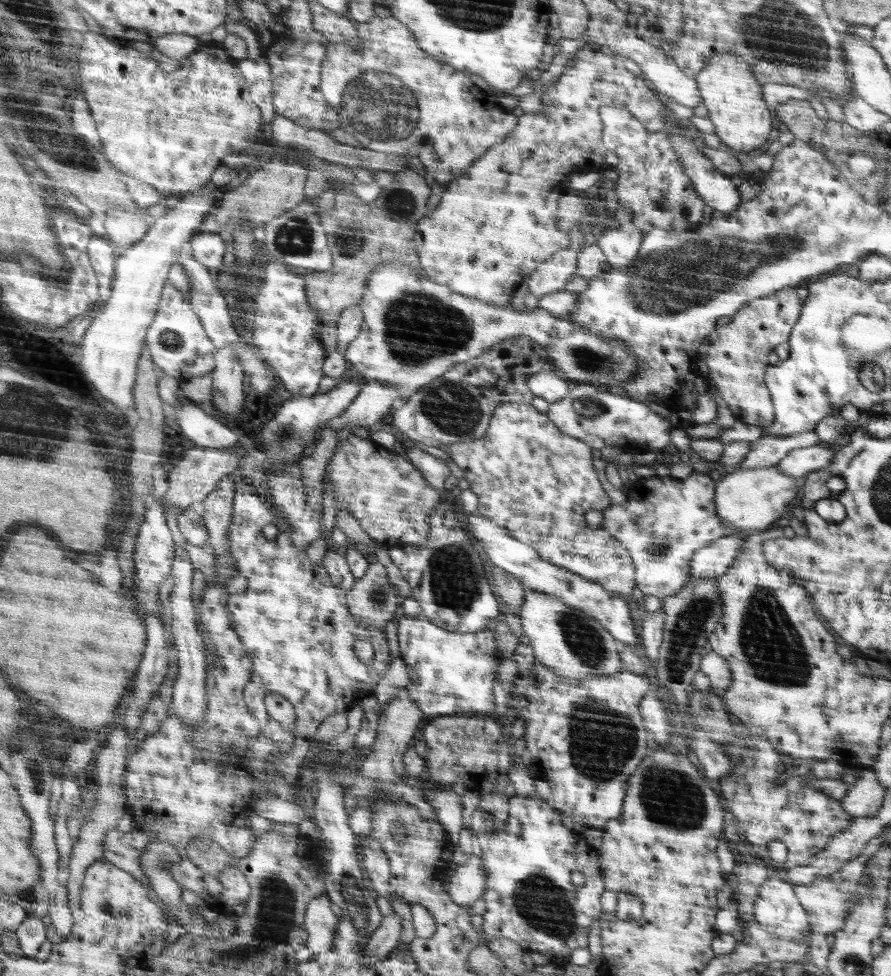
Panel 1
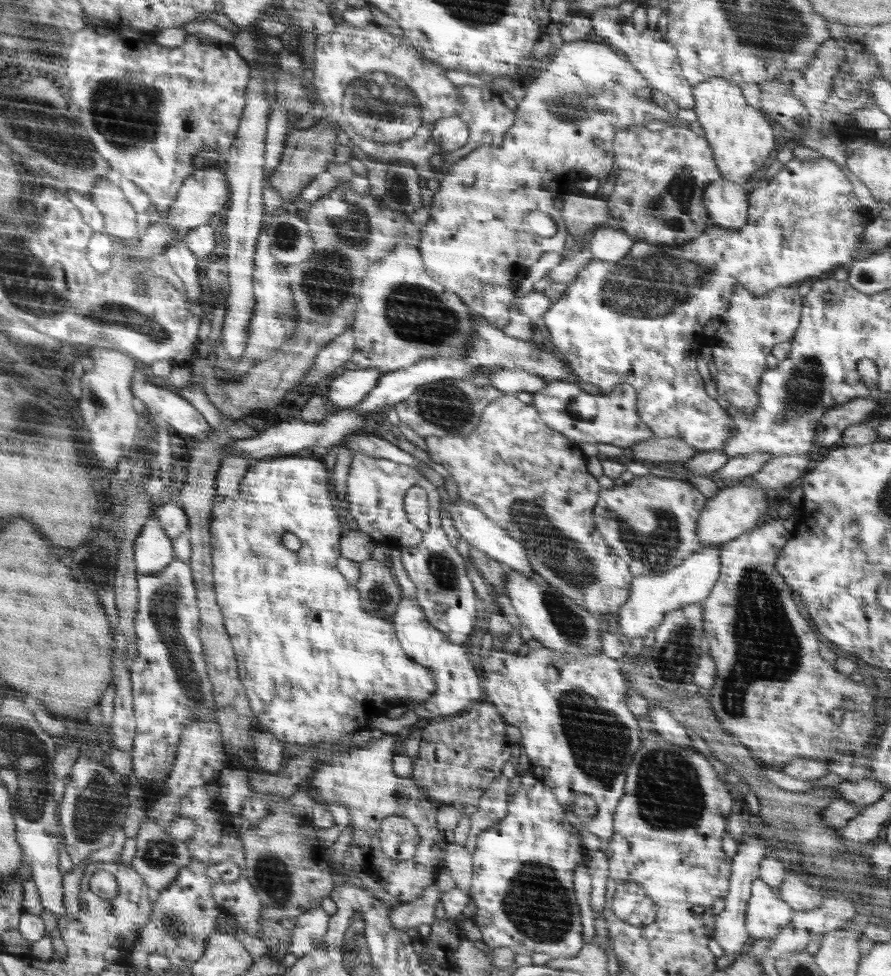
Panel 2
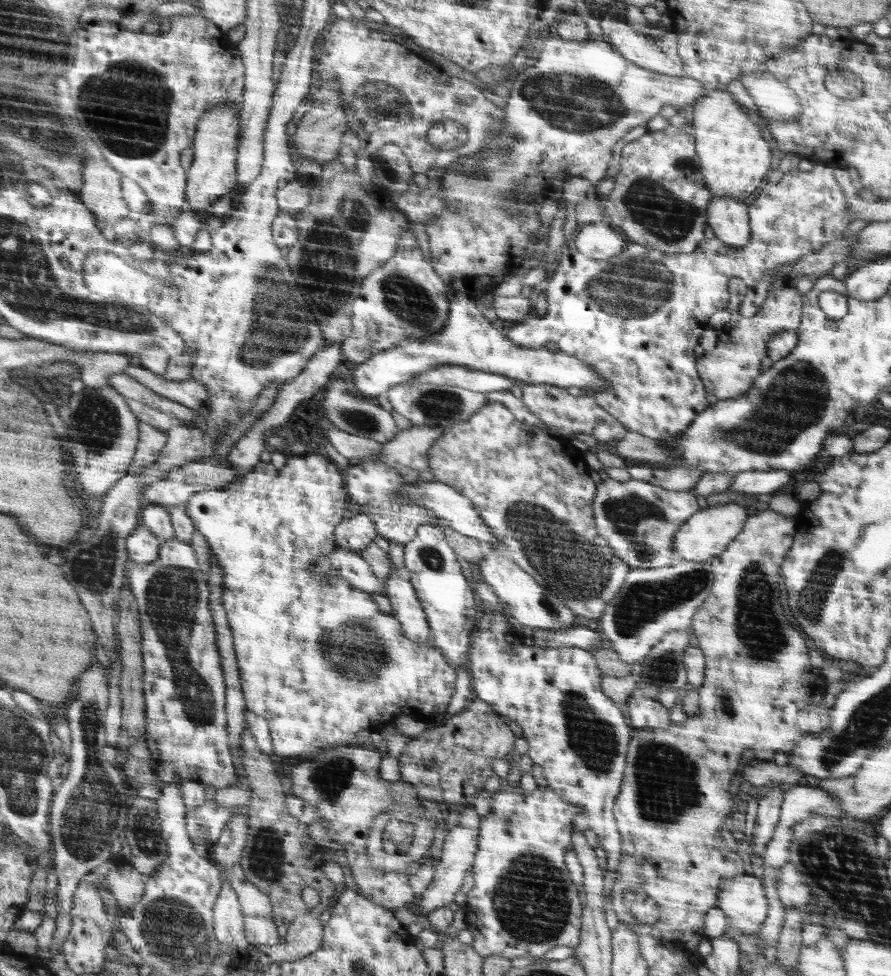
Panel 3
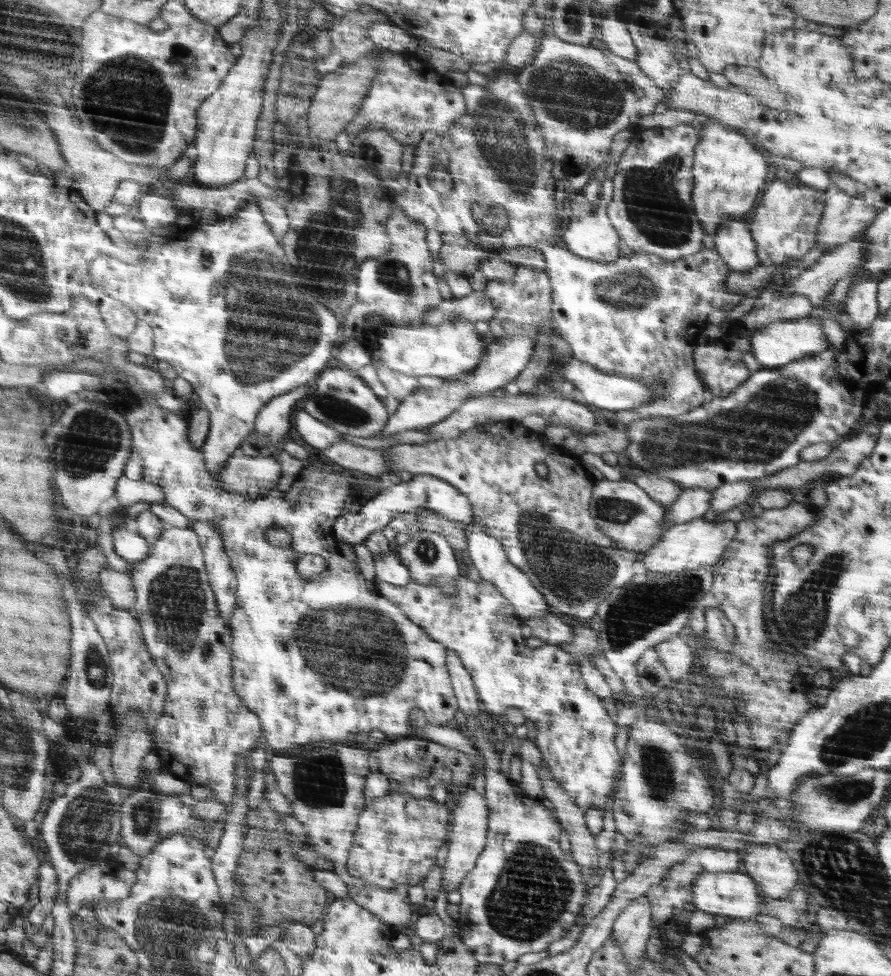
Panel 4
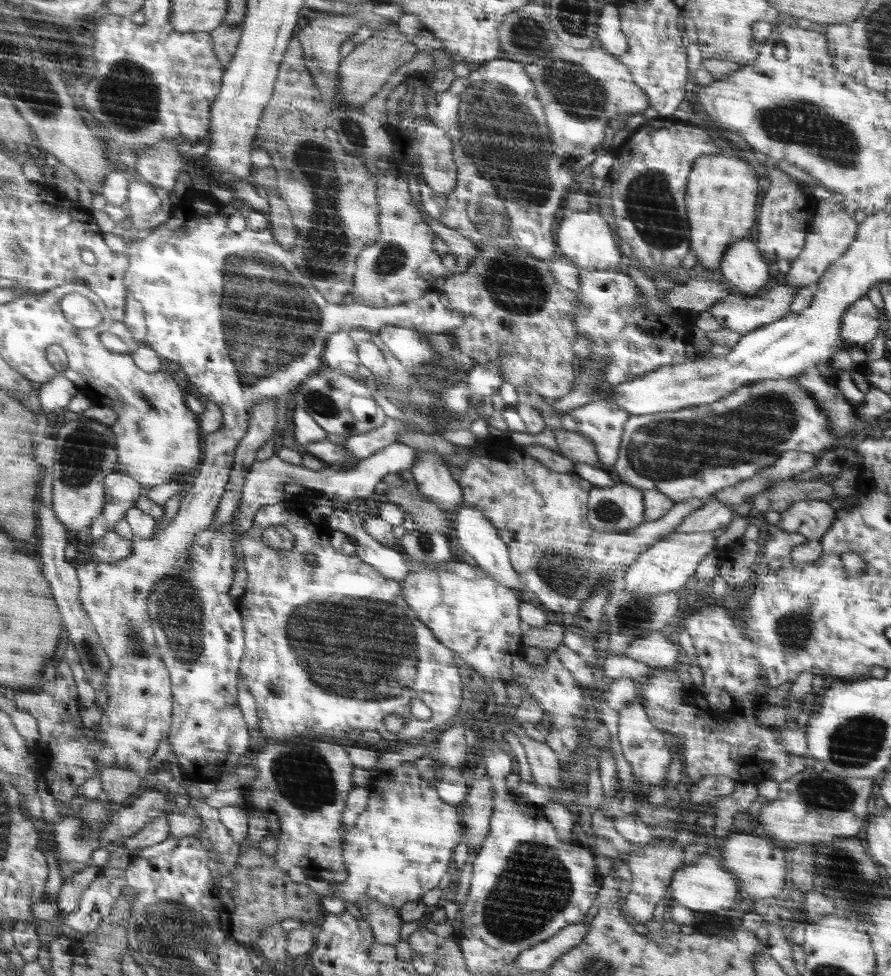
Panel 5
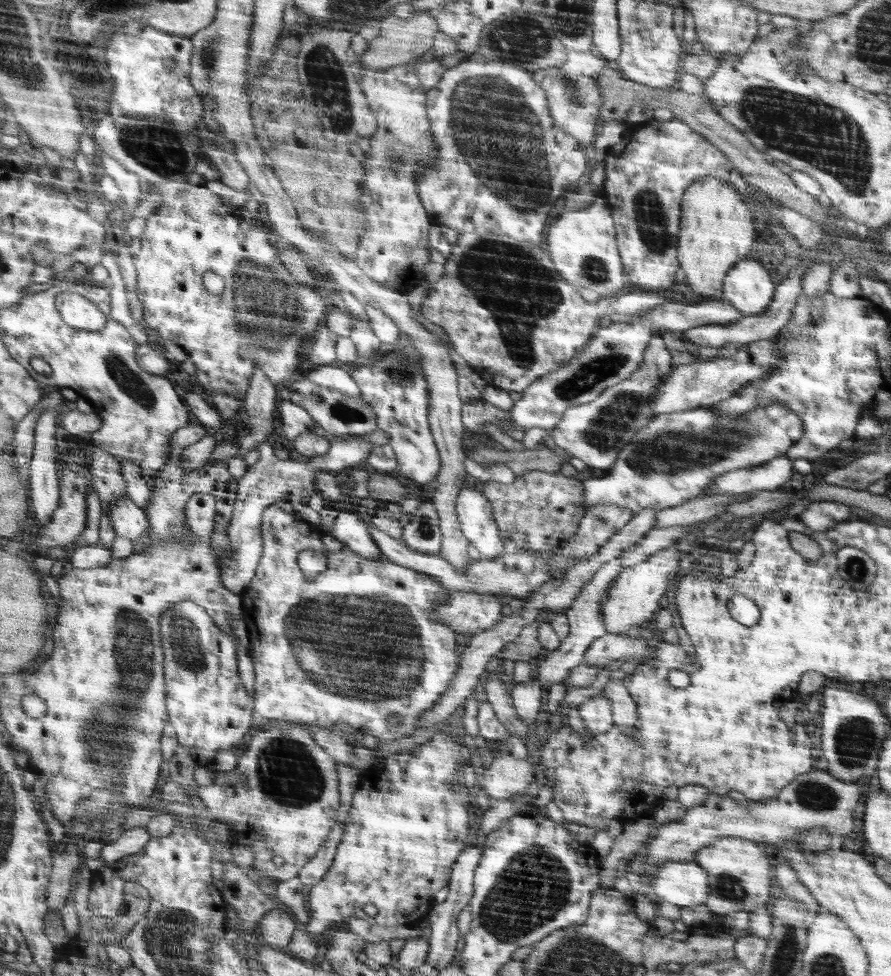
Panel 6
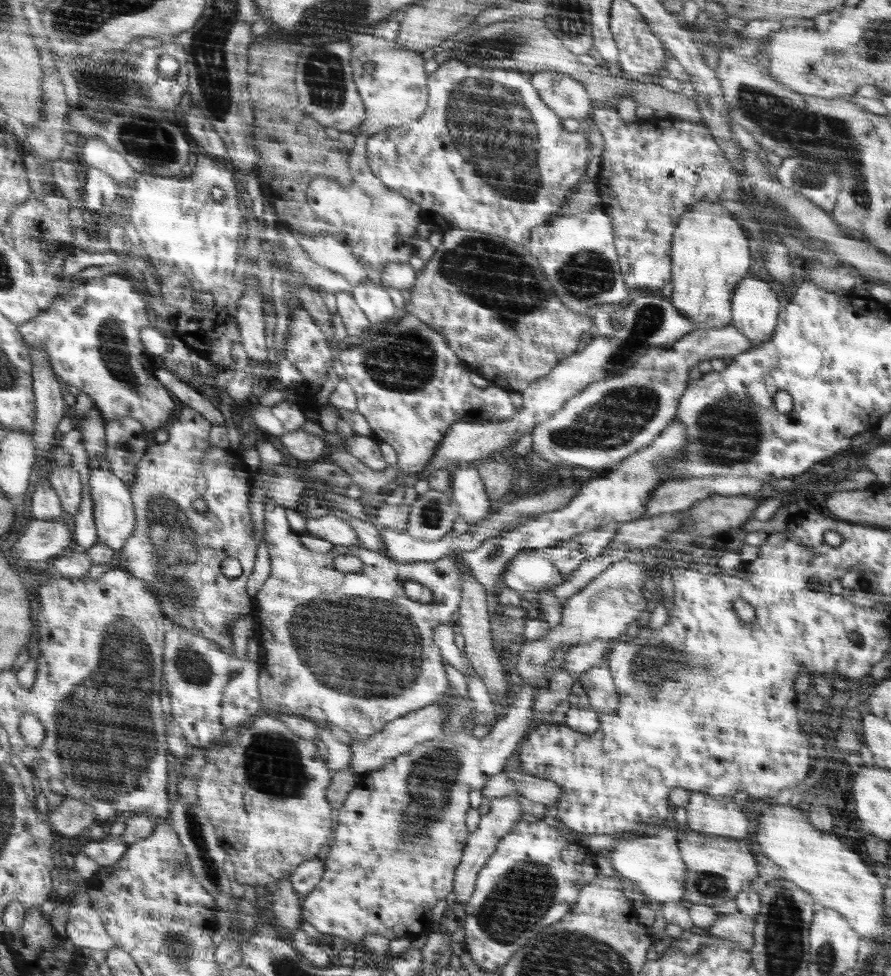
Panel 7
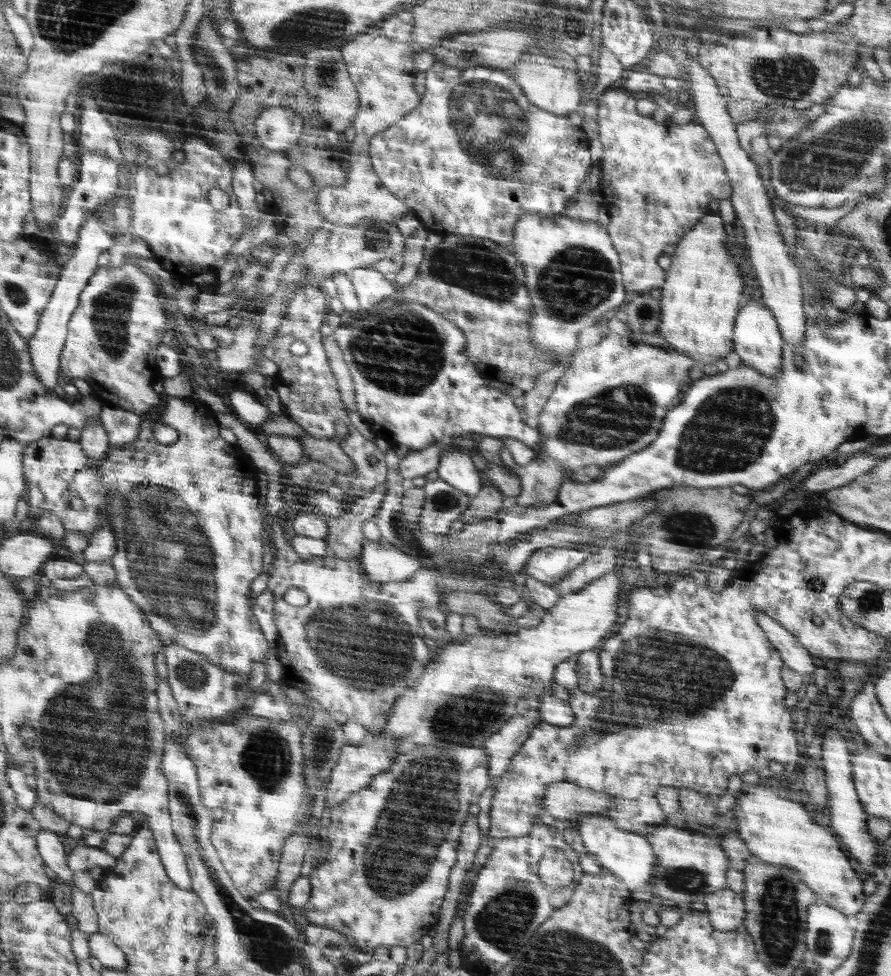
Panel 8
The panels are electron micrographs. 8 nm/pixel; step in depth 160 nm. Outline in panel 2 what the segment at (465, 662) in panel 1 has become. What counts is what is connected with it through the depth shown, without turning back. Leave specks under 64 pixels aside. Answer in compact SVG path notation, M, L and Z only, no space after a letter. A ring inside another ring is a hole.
M402 595L398 603L396 612L392 616L395 633L402 643L403 650L416 662L427 666L435 676L438 688L428 700L413 700L412 702L403 702L393 706L387 714L390 718L400 718L404 712L412 710L418 716L424 718L441 719L456 715L458 710L474 704L485 701L482 685L480 684L480 674L478 668L472 660L472 652L464 648L464 644L458 645L452 643L446 637L443 631L434 627L427 621L426 612L410 597Z

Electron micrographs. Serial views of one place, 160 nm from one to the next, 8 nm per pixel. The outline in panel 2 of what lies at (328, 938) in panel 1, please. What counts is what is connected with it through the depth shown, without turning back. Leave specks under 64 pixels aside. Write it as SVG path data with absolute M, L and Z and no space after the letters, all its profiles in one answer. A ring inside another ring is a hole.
M321 908L308 910L298 918L290 942L290 952L302 958L322 945L322 939L329 925L330 916Z

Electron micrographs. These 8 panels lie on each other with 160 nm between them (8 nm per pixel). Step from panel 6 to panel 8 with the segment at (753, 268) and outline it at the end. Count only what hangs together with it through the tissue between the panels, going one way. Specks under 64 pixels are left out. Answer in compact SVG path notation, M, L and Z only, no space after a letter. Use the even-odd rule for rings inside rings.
M748 299L748 302L740 307L734 328L734 343L735 352L745 366L755 368L756 371L774 379L778 377L783 361L783 335L773 311L762 300Z

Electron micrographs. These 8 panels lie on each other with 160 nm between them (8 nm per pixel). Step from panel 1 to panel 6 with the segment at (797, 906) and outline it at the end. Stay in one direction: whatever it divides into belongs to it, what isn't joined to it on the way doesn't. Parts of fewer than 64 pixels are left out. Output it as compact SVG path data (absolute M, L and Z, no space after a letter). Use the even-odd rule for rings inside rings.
M682 861L660 866L650 892L655 900L682 908L706 905L710 891L708 871L698 862Z

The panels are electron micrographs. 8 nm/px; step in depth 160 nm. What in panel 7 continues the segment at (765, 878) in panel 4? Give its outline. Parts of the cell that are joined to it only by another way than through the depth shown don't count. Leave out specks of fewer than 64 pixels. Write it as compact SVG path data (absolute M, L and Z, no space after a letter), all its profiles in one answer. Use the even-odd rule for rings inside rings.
M681 831L678 846L688 866L686 900L693 904L713 907L720 902L736 898L744 886L758 878L754 854L748 850L748 840L720 838L716 835L699 835L696 831Z

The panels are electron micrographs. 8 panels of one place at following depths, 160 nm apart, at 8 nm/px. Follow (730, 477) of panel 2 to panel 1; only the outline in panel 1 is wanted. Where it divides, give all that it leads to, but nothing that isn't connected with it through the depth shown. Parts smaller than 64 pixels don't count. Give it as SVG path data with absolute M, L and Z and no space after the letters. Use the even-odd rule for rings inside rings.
M814 431L799 433L786 437L763 436L760 440L752 441L750 452L742 459L737 467L768 468L797 448L808 448L818 444Z

